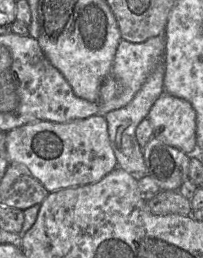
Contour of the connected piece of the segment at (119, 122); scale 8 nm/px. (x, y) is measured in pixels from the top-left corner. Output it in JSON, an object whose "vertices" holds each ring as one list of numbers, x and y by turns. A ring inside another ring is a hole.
{"vertices":[[162,61,148,75,139,91,127,105,112,110,104,116,107,120,109,139,116,156,117,167,127,171,137,179,147,174,147,167,144,161,143,148,136,138,136,128,148,116,151,107,164,92,164,76,165,64]]}

